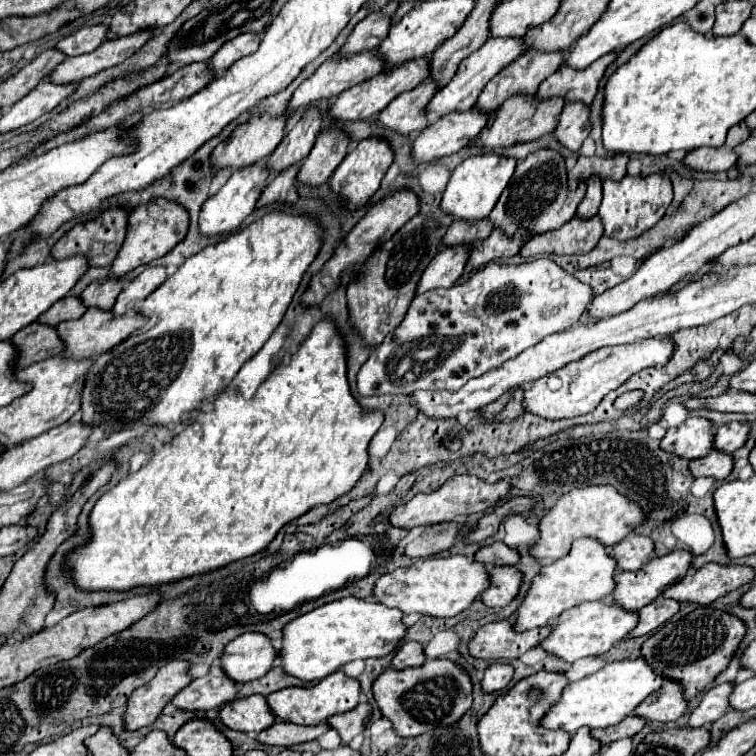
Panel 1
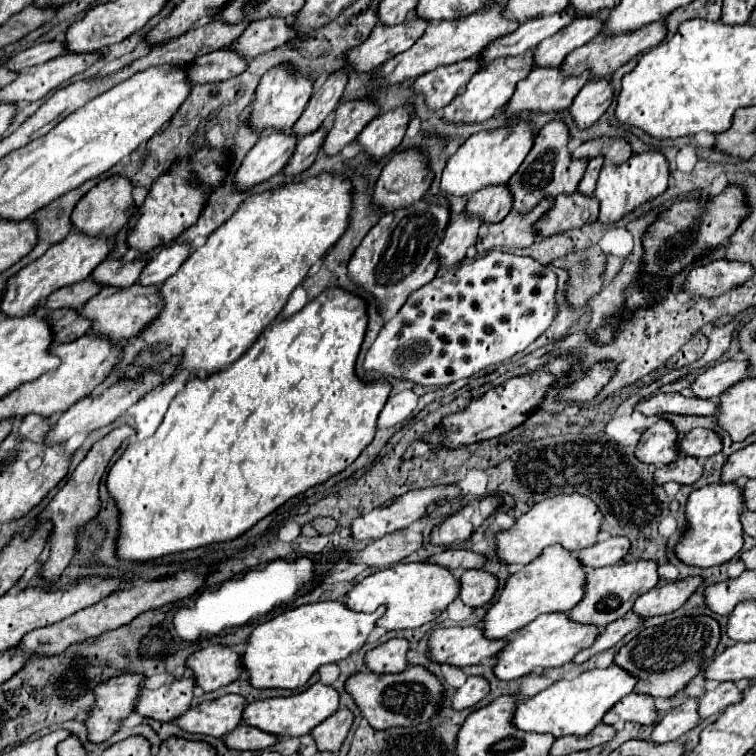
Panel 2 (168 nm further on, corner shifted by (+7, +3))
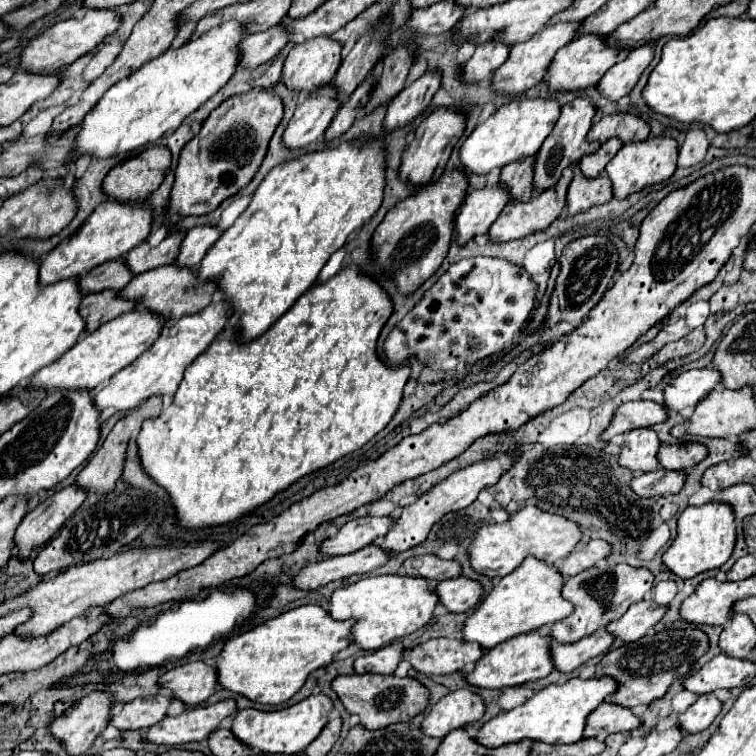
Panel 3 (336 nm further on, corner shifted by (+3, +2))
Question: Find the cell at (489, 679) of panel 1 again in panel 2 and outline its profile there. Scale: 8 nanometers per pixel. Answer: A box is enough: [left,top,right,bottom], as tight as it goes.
[452,676,490,710]

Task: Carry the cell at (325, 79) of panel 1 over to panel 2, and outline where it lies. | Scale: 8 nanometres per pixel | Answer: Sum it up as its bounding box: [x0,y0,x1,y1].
[348,16,430,72]

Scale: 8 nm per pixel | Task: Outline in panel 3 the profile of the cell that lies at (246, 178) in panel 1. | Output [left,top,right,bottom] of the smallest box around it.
[282,85,340,151]

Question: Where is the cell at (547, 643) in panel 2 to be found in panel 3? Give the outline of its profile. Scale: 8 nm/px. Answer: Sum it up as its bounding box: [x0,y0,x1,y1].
[466,629,554,689]

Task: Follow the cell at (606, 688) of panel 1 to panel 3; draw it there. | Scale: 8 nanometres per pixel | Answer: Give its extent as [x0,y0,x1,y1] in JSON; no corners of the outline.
[476,677,616,747]

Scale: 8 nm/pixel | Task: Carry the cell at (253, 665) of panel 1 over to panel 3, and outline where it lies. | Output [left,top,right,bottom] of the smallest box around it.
[160,661,216,705]

